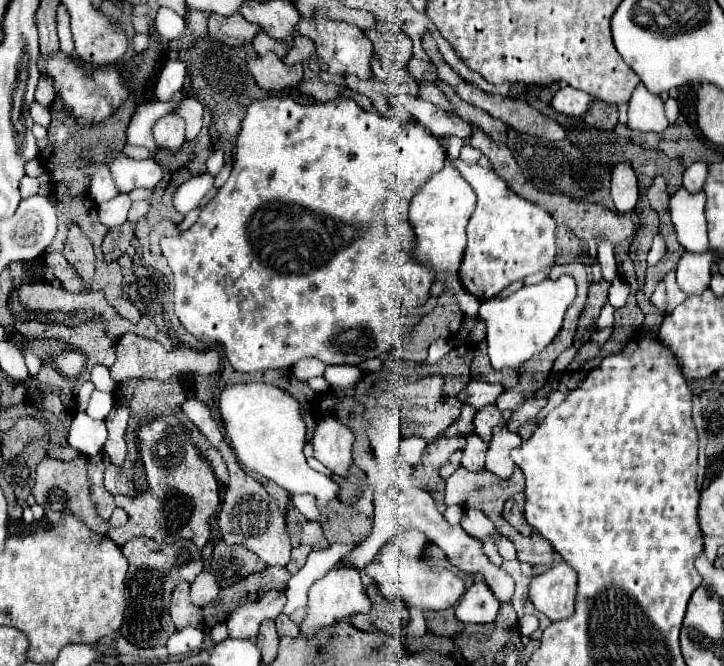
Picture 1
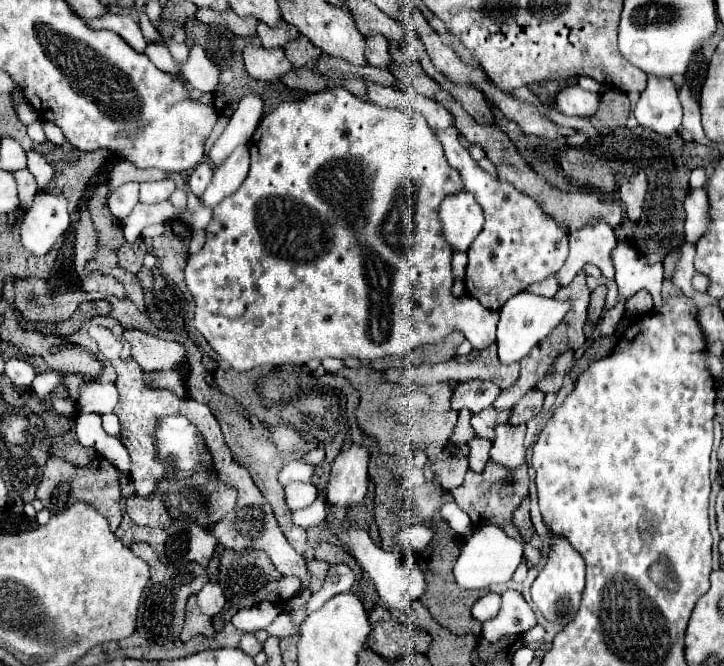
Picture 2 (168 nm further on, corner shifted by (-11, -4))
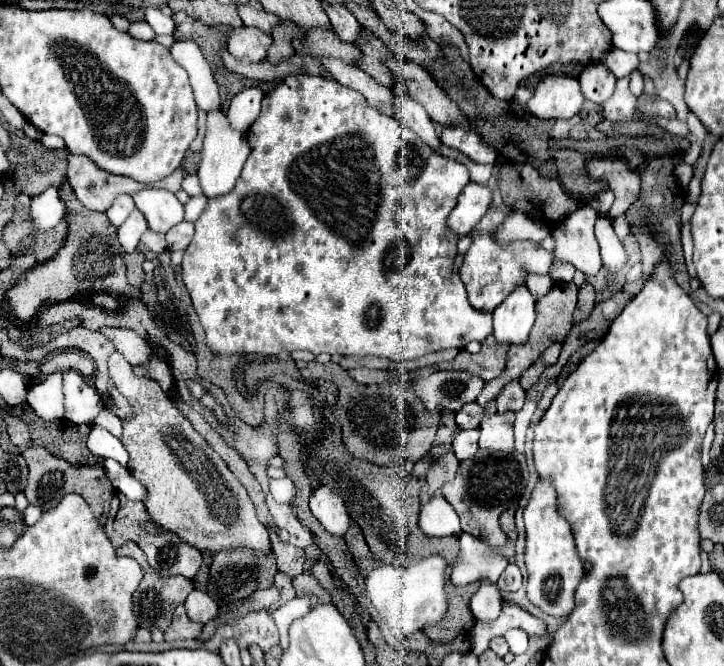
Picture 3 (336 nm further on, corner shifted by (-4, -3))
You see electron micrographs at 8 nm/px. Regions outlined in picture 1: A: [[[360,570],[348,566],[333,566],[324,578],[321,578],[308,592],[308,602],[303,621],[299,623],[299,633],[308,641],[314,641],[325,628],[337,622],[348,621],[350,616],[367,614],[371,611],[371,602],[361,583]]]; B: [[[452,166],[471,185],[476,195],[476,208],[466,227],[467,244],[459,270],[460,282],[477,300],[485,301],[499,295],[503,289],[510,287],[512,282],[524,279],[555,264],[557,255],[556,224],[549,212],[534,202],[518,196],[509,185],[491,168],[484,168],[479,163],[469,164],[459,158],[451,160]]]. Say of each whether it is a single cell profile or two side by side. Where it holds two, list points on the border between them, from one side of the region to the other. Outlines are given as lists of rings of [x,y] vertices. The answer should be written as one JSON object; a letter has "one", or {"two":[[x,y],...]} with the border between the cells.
{"A":"one","B":"one"}

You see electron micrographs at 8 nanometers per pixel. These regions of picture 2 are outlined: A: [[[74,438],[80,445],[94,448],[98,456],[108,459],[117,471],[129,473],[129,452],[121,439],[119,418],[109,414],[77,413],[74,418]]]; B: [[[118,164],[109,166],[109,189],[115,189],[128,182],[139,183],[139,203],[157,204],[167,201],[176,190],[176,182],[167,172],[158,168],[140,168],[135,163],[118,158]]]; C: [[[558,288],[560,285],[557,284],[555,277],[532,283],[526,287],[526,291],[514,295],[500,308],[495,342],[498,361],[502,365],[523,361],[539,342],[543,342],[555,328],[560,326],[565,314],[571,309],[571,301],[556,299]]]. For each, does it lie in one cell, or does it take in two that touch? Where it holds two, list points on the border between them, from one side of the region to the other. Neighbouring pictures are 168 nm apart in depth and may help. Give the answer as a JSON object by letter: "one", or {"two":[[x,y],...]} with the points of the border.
{"A":{"two":[[102,415],[101,426],[119,440]]},"B":{"two":[[167,176],[158,180],[146,180],[139,183]]},"C":{"two":[[526,291],[540,294],[554,297]]}}

